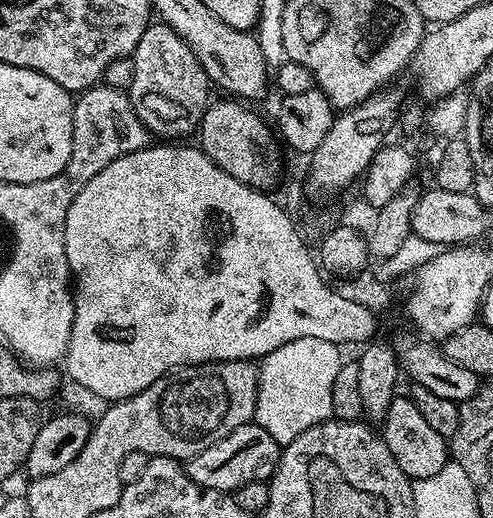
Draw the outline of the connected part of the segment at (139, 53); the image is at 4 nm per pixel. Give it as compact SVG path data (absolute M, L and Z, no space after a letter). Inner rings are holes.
M160 22L150 23L132 54L133 77L128 86L129 101L143 126L165 142L181 142L198 131L205 109L211 103L211 85L199 58L171 30Z

